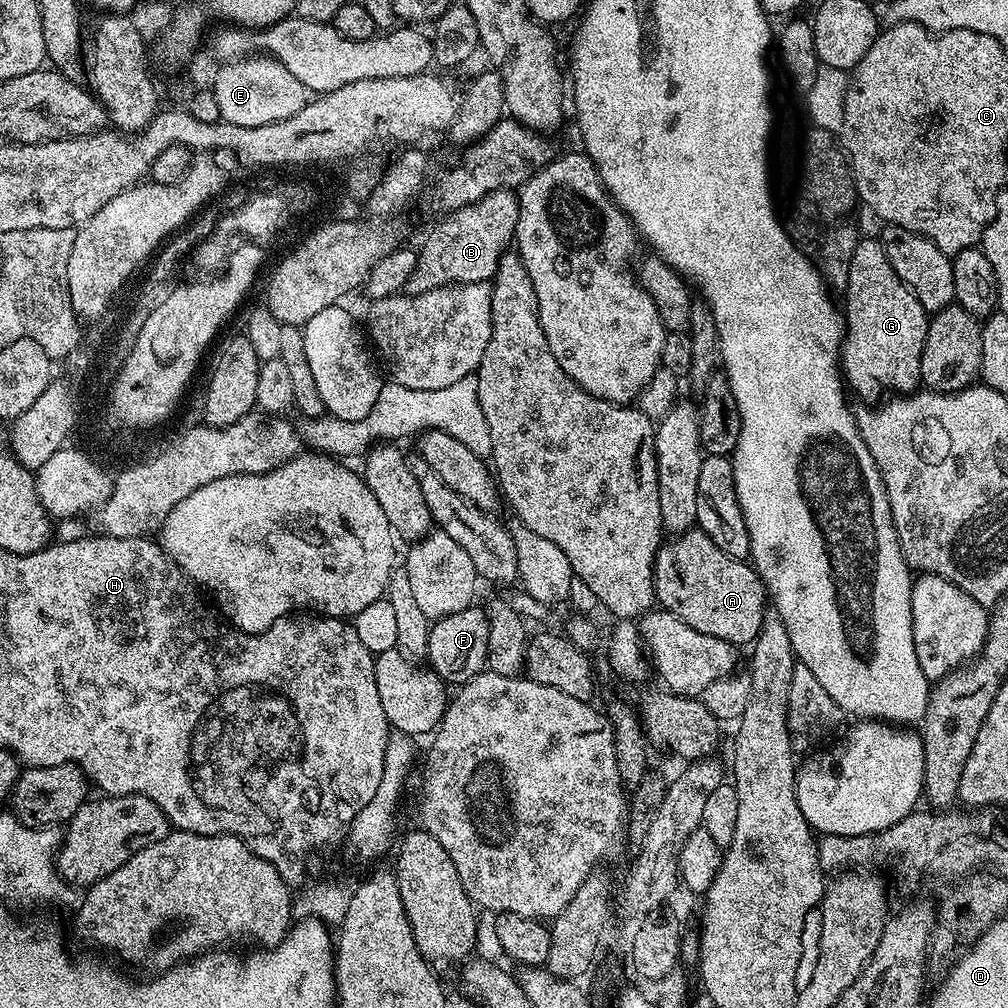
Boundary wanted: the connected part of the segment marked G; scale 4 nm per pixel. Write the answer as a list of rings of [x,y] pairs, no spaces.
[[[862,238],[854,246],[848,267],[848,286],[843,289],[842,296],[844,343],[841,345],[841,367],[847,387],[853,393],[856,391],[868,406],[878,404],[885,394],[911,394],[917,391],[921,387],[920,359],[930,316],[916,295],[902,282],[902,278],[894,274],[894,266],[890,266],[886,250],[880,245],[879,239]]]

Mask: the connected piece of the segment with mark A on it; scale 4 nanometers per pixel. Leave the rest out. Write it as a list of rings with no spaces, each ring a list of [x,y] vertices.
[[[699,530],[681,532],[669,540],[669,544],[661,543],[654,566],[656,599],[663,611],[673,612],[698,634],[710,634],[710,638],[722,638],[722,642],[737,646],[751,645],[762,628],[766,611],[764,583],[755,568],[718,550]]]

